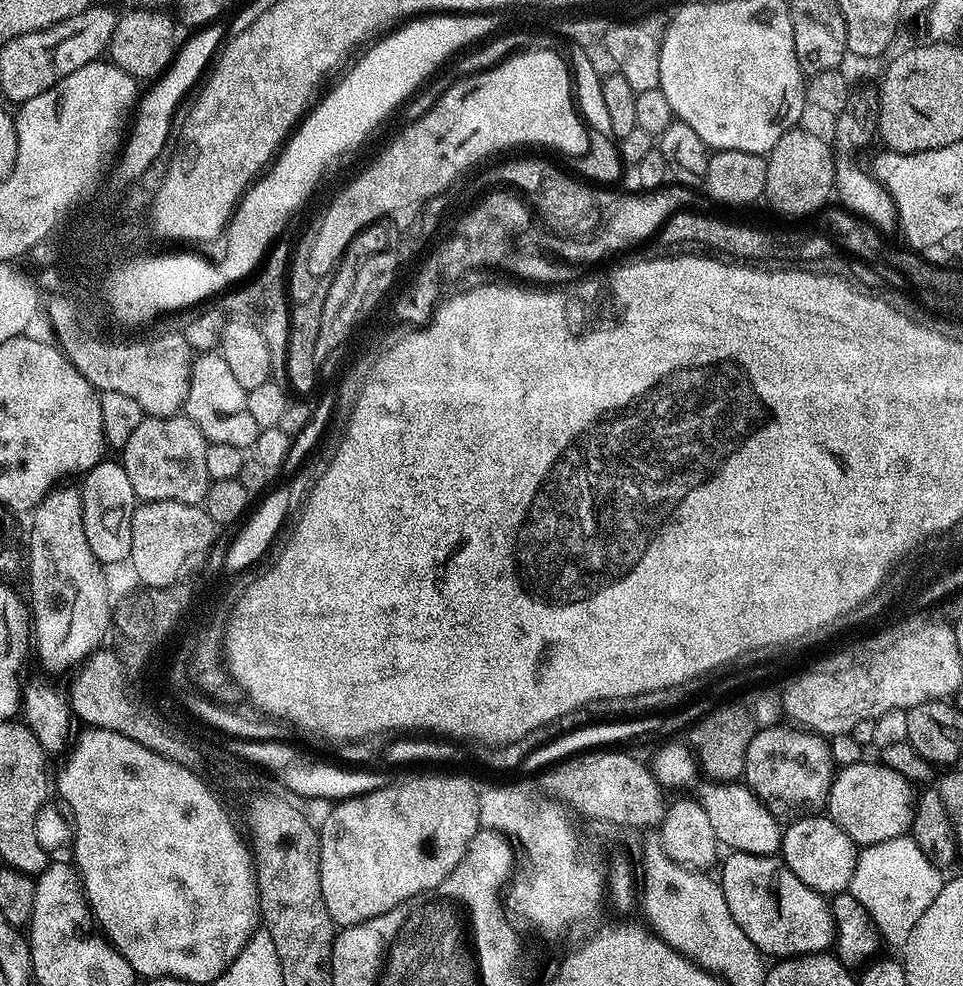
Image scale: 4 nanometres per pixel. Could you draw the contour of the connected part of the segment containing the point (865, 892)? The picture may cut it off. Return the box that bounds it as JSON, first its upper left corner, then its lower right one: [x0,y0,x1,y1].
[850,834,946,946]

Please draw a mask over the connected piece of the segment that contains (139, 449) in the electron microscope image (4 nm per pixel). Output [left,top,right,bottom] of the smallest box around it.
[122,414,210,505]

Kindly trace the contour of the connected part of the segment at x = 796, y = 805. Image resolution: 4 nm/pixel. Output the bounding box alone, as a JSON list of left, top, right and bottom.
[742,722,834,822]

